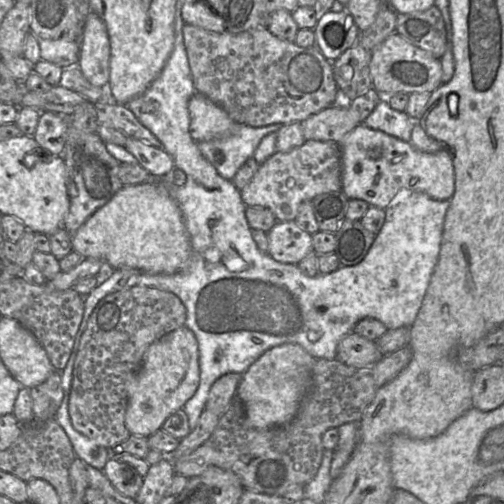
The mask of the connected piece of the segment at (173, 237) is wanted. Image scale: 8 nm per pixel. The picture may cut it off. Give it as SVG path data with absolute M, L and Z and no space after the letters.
M152 178L131 186L123 186L112 199L98 209L79 229L71 234L72 250L84 259L95 258L116 269L134 269L150 274L173 274L184 269L193 254L190 236L178 203L166 183Z

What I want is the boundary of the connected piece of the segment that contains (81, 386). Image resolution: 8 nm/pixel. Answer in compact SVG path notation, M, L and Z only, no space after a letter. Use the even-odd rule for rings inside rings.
M133 286L100 300L88 319L74 362L68 402L68 412L74 429L111 451L118 450L120 444L131 436L125 427L131 377L140 369L147 349L163 336L185 326L186 317L186 309L177 296L149 286Z

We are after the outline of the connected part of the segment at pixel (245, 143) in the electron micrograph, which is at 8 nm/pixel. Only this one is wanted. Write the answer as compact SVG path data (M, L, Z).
M234 123L229 135L220 139L198 142L201 154L227 180L233 180L238 169L253 157L260 141L268 134L277 132L283 124L251 127Z

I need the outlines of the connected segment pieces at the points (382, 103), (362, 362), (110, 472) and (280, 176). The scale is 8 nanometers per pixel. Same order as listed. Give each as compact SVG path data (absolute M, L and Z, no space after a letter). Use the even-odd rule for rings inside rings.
M386 98L381 99L366 117L363 124L369 128L380 130L404 141L411 139L412 120L405 111L390 107Z
M350 333L338 343L335 359L348 366L361 367L371 366L382 357L375 341Z
M110 456L102 470L115 489L122 495L135 498L143 484L143 477L135 468Z
M306 140L300 147L288 152L276 152L260 164L258 171L240 193L247 207L267 208L273 212L277 221L285 222L296 219L302 202L334 191L342 191L340 143Z

